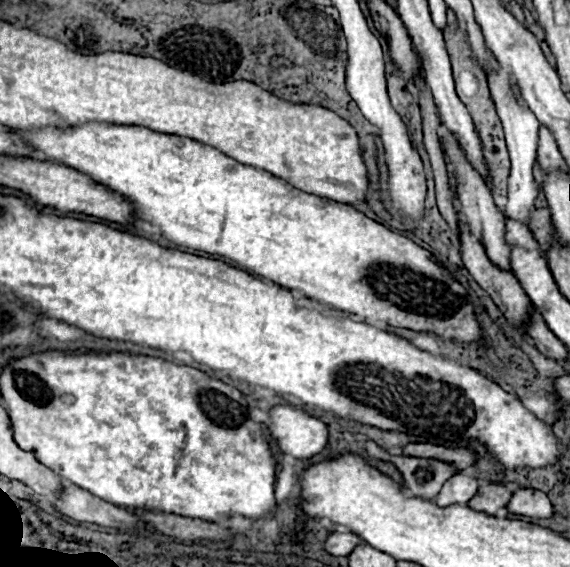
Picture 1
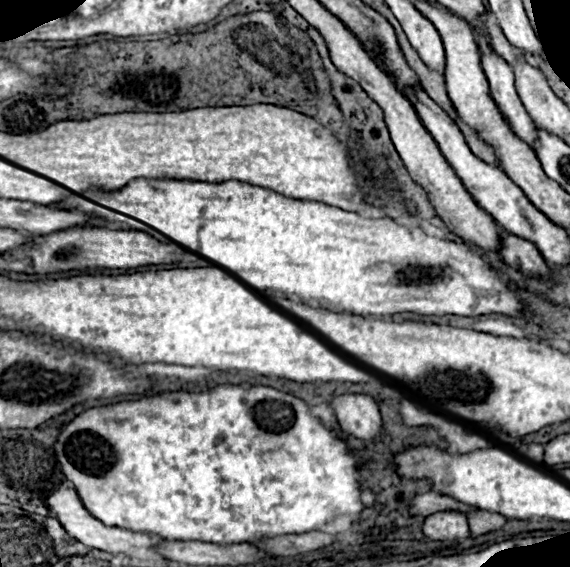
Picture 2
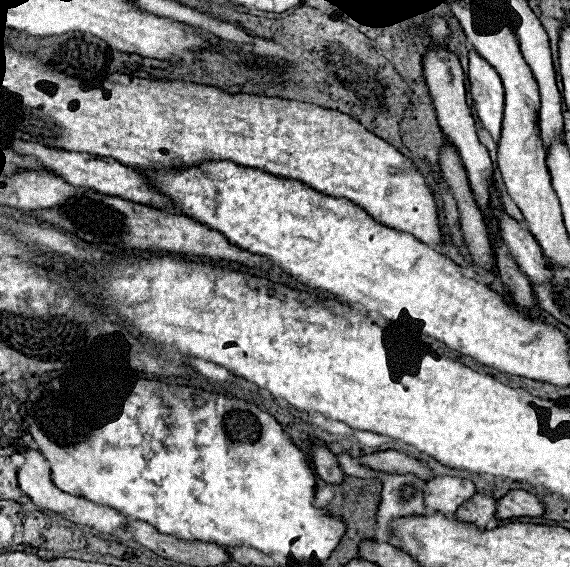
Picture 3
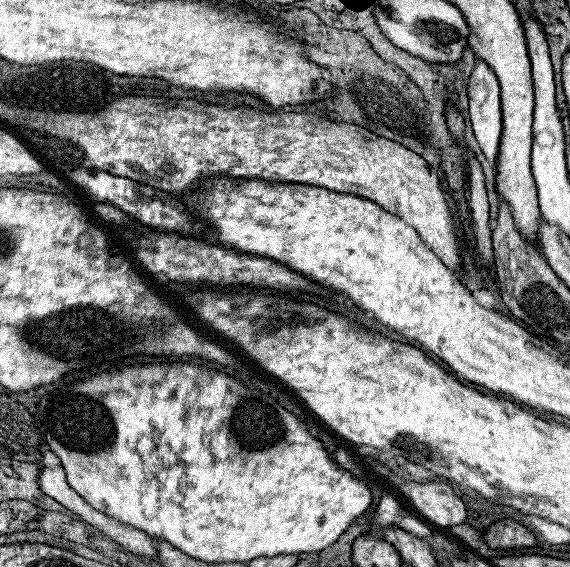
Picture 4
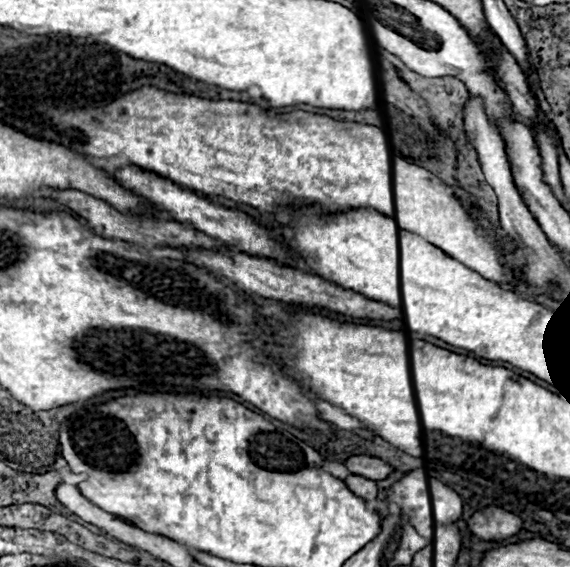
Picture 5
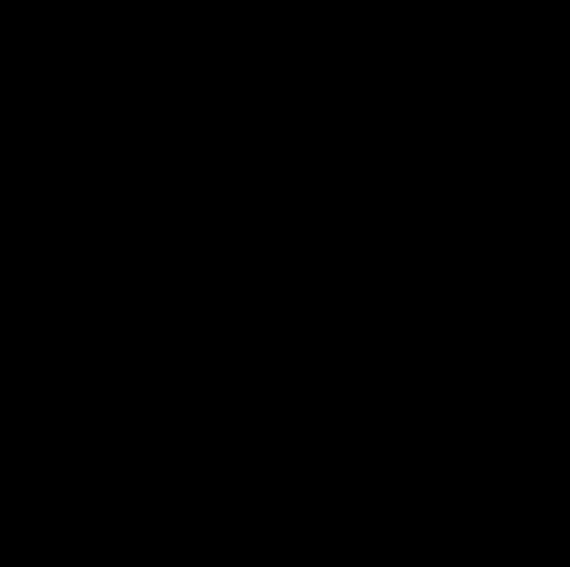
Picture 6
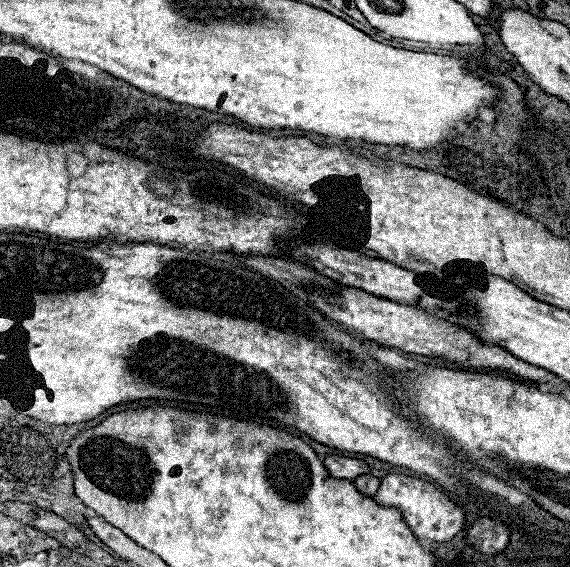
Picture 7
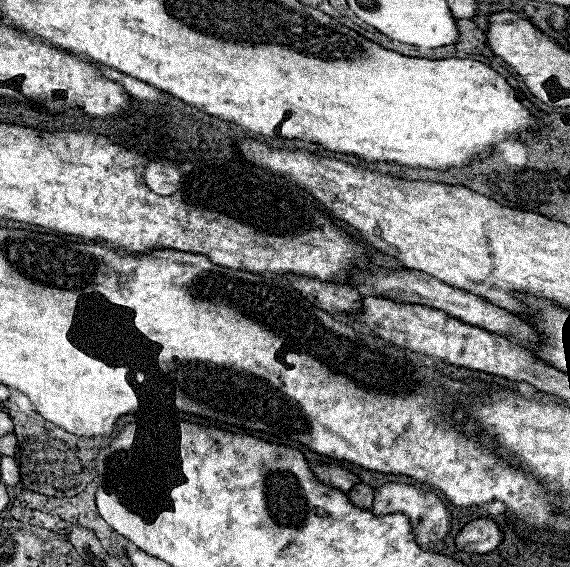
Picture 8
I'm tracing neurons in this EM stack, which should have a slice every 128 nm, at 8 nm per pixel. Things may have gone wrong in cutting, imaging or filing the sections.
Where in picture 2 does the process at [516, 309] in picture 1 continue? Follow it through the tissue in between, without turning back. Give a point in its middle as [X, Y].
[420, 152]

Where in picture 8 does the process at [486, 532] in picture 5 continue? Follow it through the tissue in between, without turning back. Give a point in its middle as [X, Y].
[479, 536]

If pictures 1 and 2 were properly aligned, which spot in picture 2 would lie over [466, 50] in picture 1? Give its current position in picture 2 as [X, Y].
[398, 16]

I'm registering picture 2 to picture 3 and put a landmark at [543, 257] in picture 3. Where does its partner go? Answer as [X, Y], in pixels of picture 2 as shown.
[525, 198]

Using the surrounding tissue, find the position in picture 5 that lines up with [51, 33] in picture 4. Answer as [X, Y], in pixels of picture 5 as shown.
[61, 1]

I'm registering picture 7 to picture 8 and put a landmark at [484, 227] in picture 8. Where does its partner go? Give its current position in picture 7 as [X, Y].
[490, 232]

